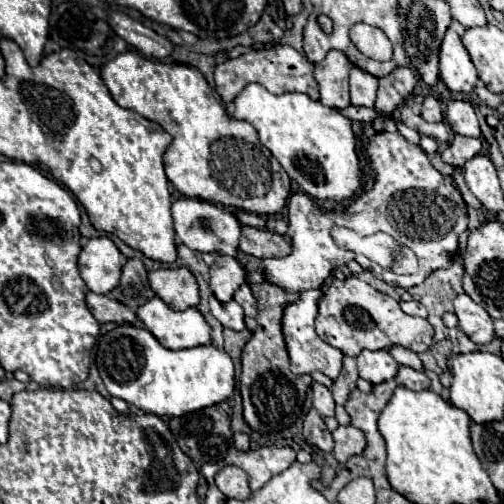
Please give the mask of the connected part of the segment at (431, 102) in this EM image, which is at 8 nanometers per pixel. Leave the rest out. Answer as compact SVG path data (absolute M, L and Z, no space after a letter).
M427 96L427 98L425 98L421 116L423 116L427 122L441 122L441 120L443 120L441 106L439 106L439 102L437 102L433 96Z

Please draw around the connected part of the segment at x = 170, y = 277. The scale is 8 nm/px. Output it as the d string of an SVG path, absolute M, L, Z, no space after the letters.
M187 268L151 270L149 284L171 310L187 310L199 304L199 286Z

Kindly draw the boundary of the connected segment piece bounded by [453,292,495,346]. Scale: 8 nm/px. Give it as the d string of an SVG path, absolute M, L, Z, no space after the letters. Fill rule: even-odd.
M465 292L459 294L455 300L455 314L459 318L459 328L475 342L475 344L489 344L495 338L493 332L493 318L485 312L483 306L475 304Z

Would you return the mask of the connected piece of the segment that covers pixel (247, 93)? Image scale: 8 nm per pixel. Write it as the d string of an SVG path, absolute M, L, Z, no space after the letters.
M249 84L235 98L233 118L249 122L263 146L271 150L283 170L297 182L305 194L315 200L347 202L361 186L361 160L357 154L357 136L353 122L333 108L311 100L299 92L275 96L261 84Z

